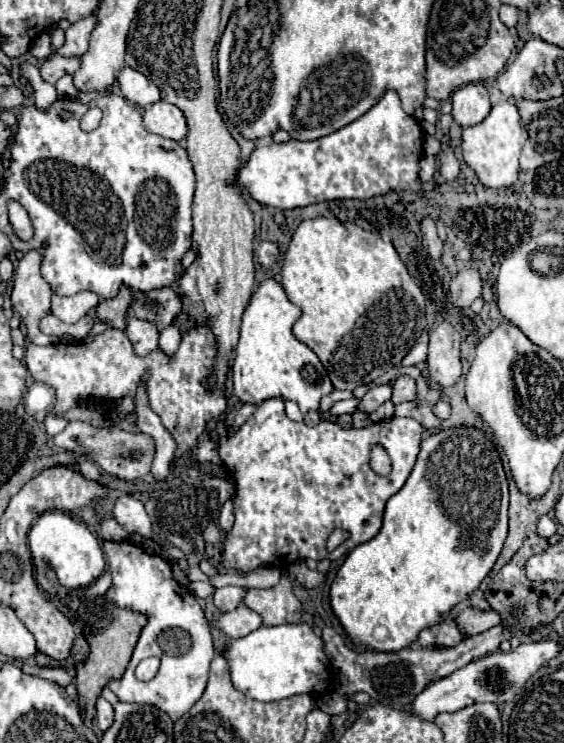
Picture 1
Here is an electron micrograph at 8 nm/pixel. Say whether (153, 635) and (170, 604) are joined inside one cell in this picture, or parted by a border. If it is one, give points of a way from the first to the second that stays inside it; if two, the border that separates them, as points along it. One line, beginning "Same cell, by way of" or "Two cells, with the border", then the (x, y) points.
Same cell, by way of (160, 621)

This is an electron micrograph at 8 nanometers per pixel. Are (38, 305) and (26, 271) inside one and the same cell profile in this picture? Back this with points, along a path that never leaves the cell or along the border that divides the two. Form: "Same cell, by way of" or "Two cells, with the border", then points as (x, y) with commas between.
Same cell, by way of (24, 290)

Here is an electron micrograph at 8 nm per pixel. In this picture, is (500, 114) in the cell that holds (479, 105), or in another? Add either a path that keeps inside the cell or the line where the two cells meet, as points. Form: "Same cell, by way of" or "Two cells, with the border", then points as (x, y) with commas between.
Two cells, with the border (462, 128), (476, 126), (477, 124), (480, 124), (483, 120), (485, 120), (485, 118), (489, 115), (489, 112), (491, 112), (493, 101)

